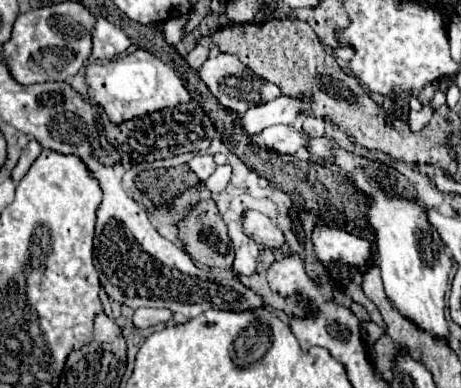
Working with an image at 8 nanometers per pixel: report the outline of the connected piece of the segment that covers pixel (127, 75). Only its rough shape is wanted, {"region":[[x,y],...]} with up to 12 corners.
{"region":[[143,49],[87,63],[93,101],[115,123],[191,99]]}

